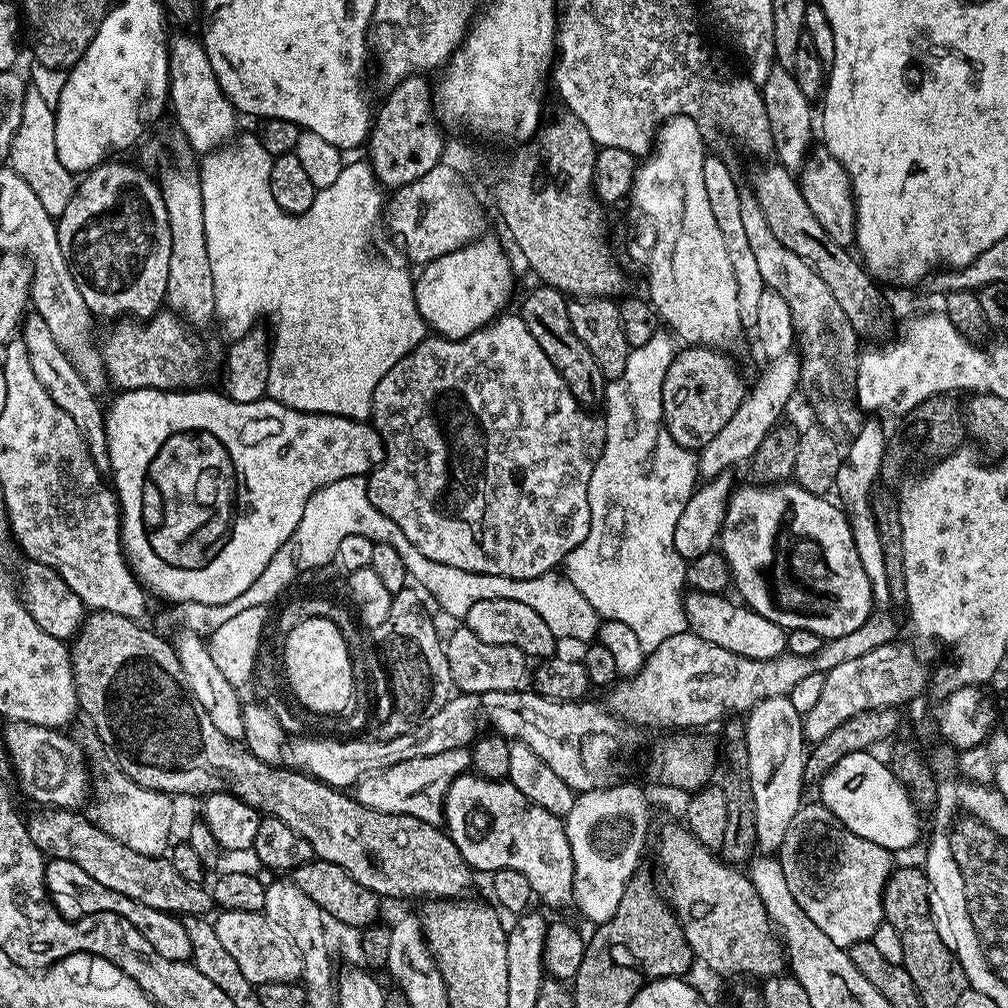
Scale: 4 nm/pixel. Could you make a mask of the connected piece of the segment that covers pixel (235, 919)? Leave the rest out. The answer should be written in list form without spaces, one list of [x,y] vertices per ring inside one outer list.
[[[234,910],[221,911],[219,915],[214,920],[218,939],[252,984],[273,984],[282,978],[296,978],[301,975],[302,965],[296,943],[288,937],[286,930],[282,930],[282,926],[270,922],[263,912]]]

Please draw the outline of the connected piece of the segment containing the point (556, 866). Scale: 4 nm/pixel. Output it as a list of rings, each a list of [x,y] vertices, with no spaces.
[[[464,773],[448,785],[443,821],[448,835],[473,871],[491,874],[498,869],[516,869],[526,875],[533,893],[550,907],[564,908],[573,903],[572,883],[576,872],[564,820],[528,800],[511,781]]]

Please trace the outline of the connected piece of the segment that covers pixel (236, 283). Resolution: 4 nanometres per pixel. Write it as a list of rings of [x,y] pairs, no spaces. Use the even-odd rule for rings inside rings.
[[[255,135],[242,136],[235,142],[229,142],[224,147],[207,153],[198,164],[206,218],[206,251],[210,253],[210,274],[214,274],[215,319],[218,324],[220,320],[225,334],[232,336],[228,338],[239,338],[252,331],[263,316],[272,323],[268,353],[267,395],[278,404],[284,404],[287,408],[293,408],[299,412],[316,412],[325,418],[345,416],[351,420],[367,421],[372,414],[372,395],[378,382],[382,382],[386,370],[390,370],[390,366],[394,366],[405,354],[414,350],[414,346],[418,346],[426,339],[426,325],[416,305],[416,286],[413,277],[408,277],[406,269],[399,268],[396,264],[387,264],[382,257],[376,256],[376,248],[372,245],[372,239],[376,236],[376,227],[382,224],[382,217],[386,212],[385,189],[377,182],[372,165],[367,159],[360,158],[353,164],[352,161],[345,163],[342,174],[338,174],[337,180],[332,185],[317,191],[310,210],[291,216],[280,209],[278,202],[274,202],[274,194],[270,194],[270,170],[273,156],[260,145]]]

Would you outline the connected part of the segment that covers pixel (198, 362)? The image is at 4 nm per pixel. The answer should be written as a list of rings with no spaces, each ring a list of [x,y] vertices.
[[[161,310],[147,322],[116,322],[100,344],[108,379],[120,390],[139,388],[180,390],[200,376],[204,364],[204,344],[179,316]]]

